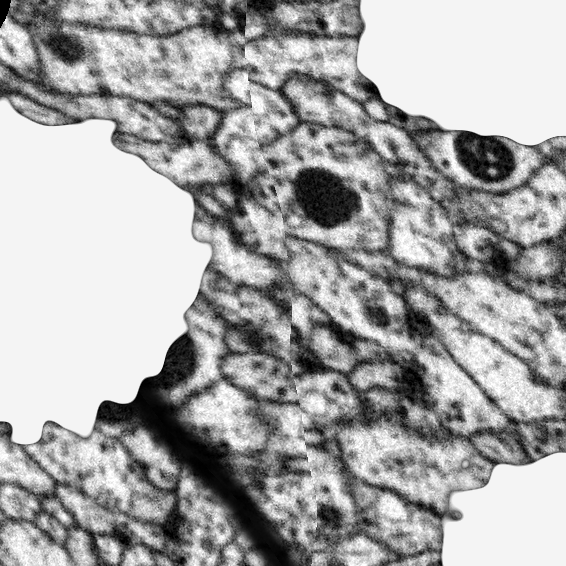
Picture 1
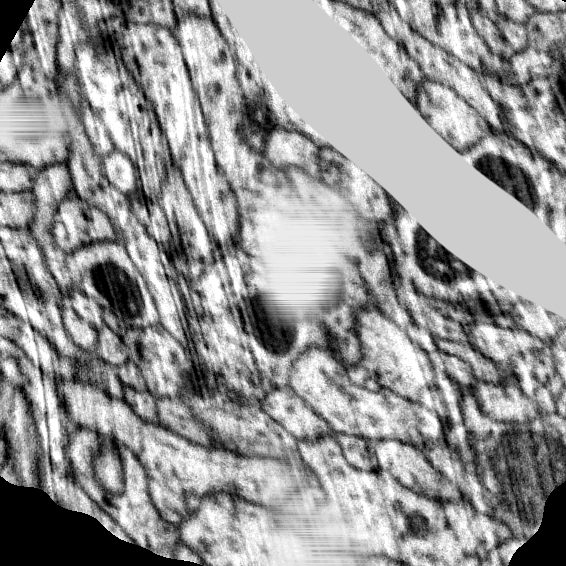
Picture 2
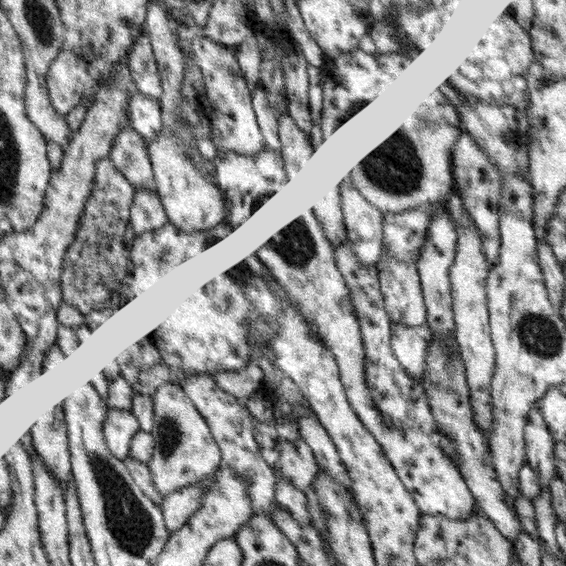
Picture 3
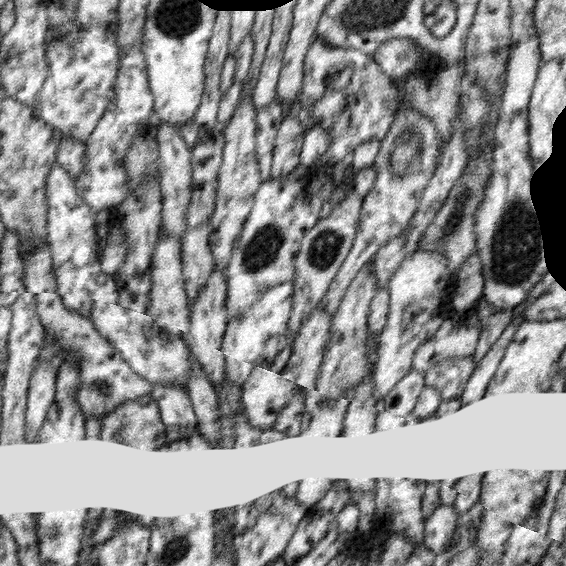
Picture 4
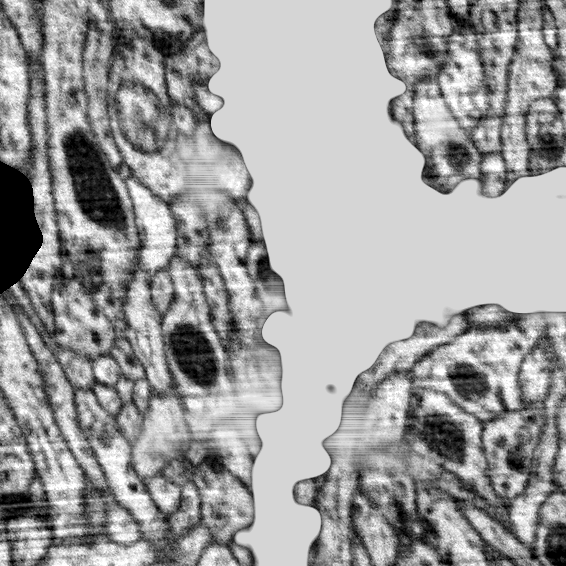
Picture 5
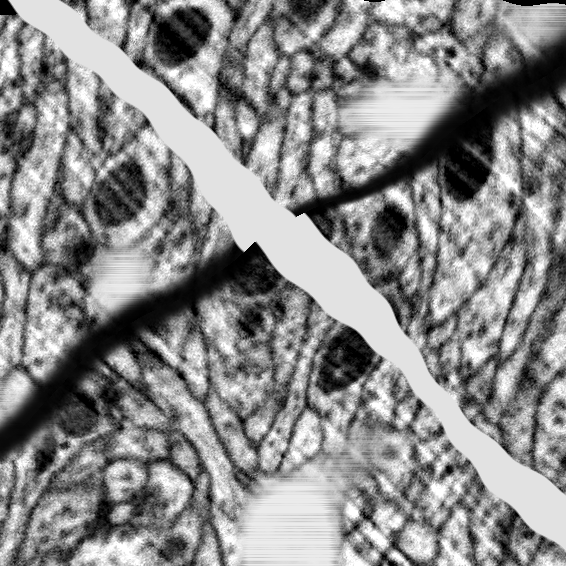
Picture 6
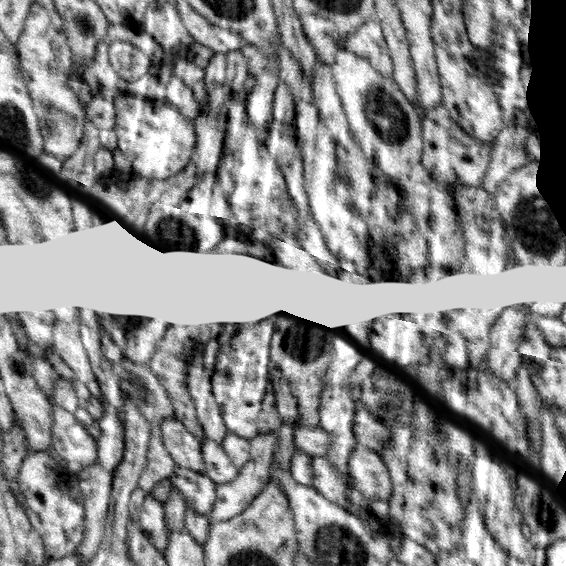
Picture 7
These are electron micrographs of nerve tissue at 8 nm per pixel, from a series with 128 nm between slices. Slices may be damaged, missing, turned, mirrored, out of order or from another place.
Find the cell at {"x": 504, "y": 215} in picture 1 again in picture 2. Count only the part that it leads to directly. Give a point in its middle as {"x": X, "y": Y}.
{"x": 77, "y": 221}

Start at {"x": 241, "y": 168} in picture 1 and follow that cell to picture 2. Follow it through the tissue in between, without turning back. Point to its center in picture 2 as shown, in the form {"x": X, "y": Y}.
{"x": 284, "y": 408}

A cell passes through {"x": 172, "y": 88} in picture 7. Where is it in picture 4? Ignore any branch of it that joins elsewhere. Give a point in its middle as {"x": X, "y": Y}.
{"x": 289, "y": 138}

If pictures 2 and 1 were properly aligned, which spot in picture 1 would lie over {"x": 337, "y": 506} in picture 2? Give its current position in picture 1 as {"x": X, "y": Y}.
{"x": 203, "y": 65}

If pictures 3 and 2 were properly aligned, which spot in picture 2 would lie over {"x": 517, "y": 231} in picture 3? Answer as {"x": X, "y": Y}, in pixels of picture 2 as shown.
{"x": 489, "y": 54}

